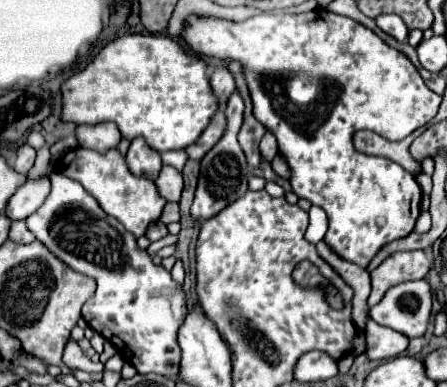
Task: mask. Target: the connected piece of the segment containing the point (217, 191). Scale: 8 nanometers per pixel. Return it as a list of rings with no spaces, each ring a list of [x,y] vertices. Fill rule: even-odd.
[[[237,91],[229,97],[225,117],[227,117],[227,129],[225,129],[221,141],[211,151],[207,151],[207,155],[201,159],[199,183],[197,183],[195,199],[191,205],[191,215],[195,219],[209,219],[211,215],[219,213],[223,207],[227,207],[229,203],[233,203],[235,199],[239,199],[247,191],[249,165],[247,165],[245,155],[237,143],[237,133],[239,133],[241,119],[243,119],[243,101]]]

